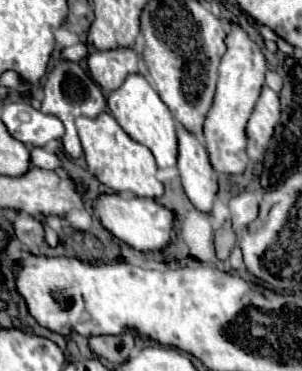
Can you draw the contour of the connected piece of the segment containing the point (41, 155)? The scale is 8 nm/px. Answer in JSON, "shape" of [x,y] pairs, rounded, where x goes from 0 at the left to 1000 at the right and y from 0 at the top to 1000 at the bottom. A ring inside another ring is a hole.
{"shape":[[[96,399],[96,415],[103,415],[103,447],[123,447],[123,453],[142,453],[142,458],[189,458],[202,442],[195,442],[195,426],[189,415],[175,410],[156,410],[149,399]]]}

